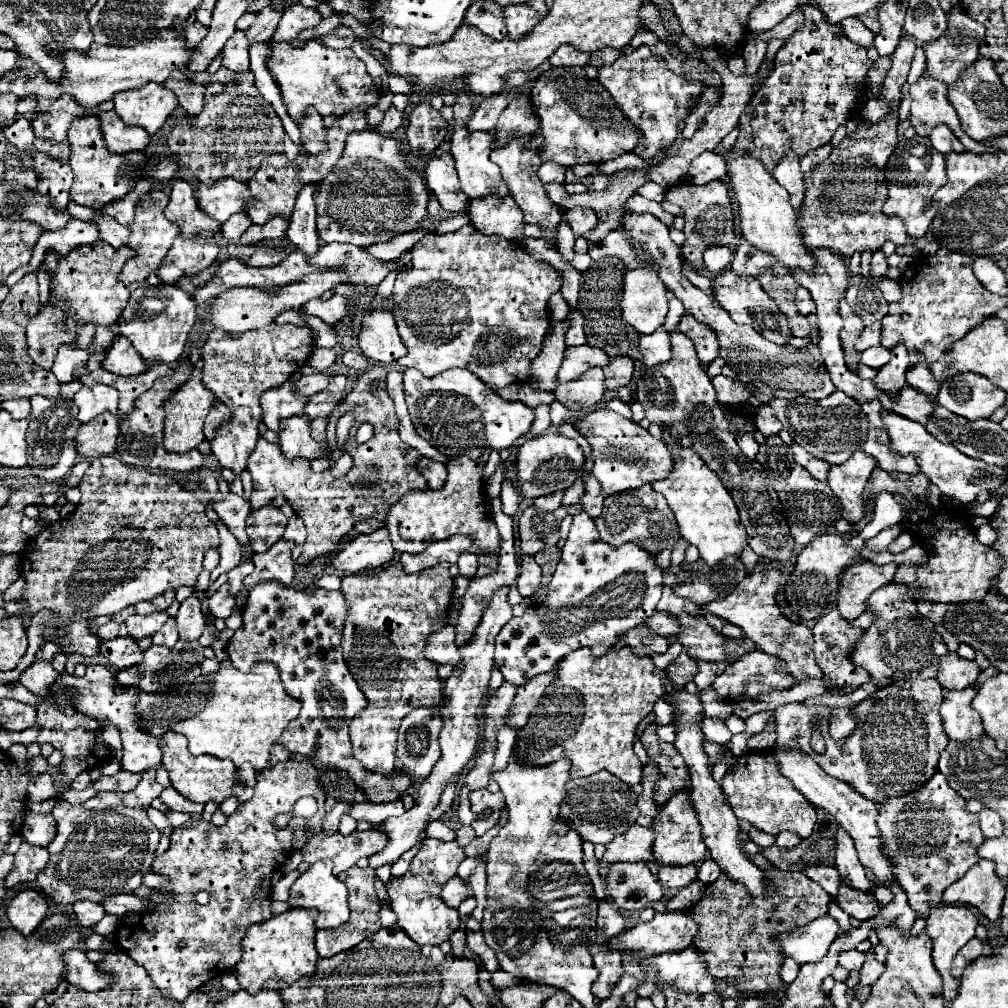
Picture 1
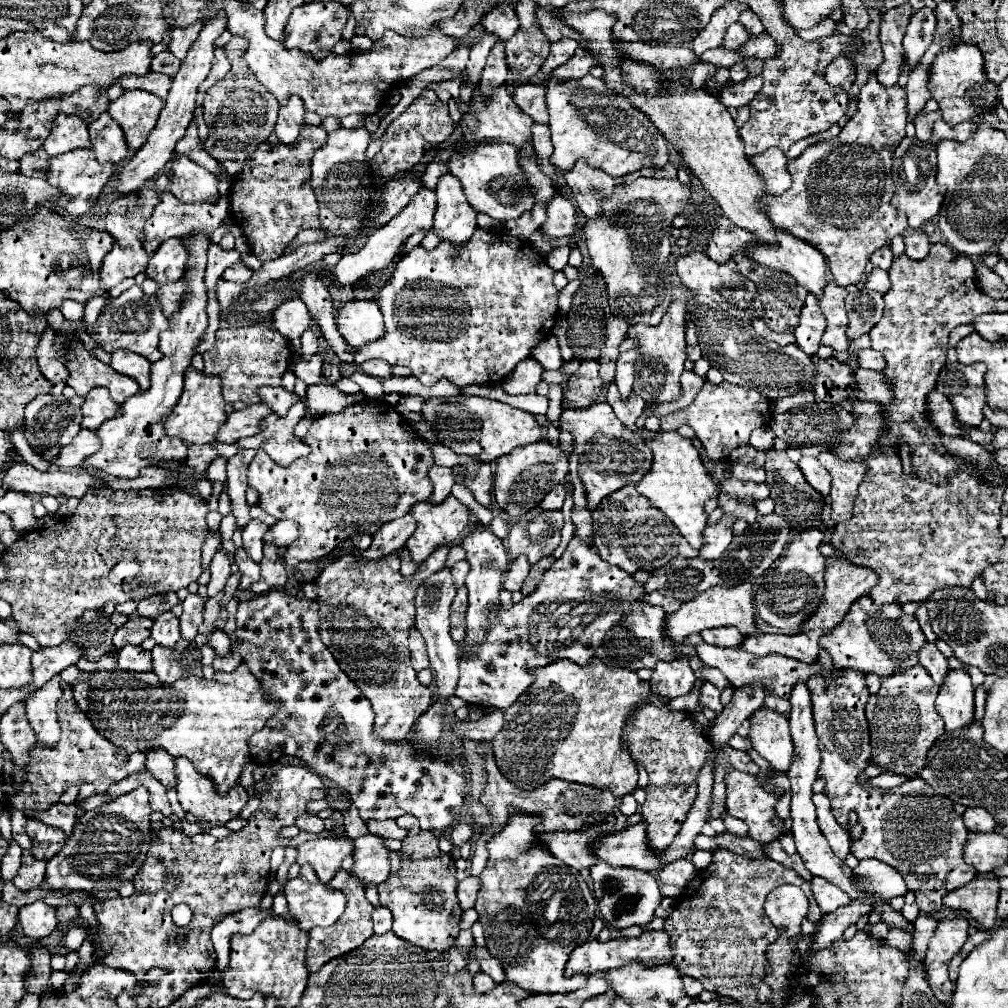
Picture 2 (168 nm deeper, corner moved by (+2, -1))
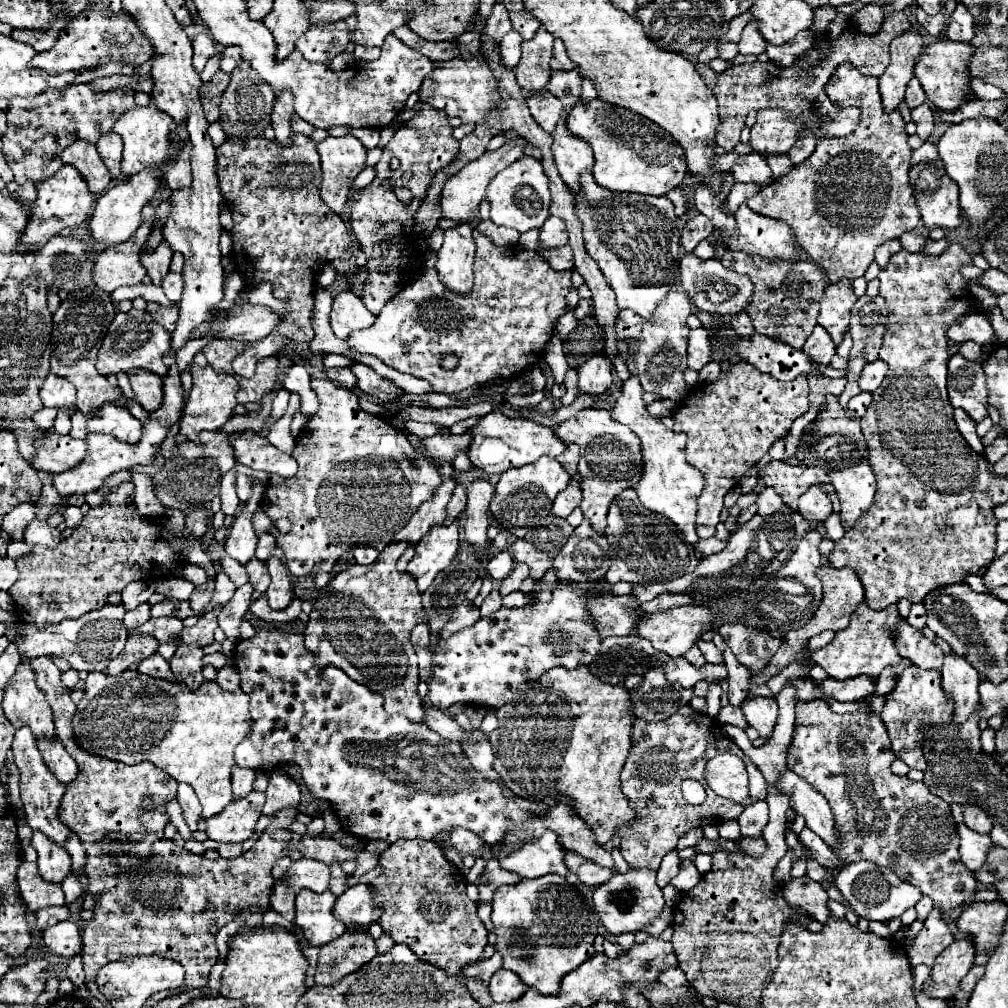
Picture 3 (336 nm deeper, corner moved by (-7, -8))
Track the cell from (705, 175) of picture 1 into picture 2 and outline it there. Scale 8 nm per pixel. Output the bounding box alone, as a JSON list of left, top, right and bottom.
[586,177,694,325]

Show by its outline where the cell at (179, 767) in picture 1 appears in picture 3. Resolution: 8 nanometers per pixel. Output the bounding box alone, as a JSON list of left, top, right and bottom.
[207,792,265,842]

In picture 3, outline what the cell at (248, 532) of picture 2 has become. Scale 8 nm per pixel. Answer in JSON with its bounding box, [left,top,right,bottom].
[247,558,269,600]

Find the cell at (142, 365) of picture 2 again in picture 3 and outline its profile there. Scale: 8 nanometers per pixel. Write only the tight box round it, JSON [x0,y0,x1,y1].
[129,370,163,412]

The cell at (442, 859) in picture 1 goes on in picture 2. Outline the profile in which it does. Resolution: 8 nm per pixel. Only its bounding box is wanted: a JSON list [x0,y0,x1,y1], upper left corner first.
[378,815,462,951]

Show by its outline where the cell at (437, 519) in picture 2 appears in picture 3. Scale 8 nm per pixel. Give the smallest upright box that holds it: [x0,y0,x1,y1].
[407,520,459,592]

